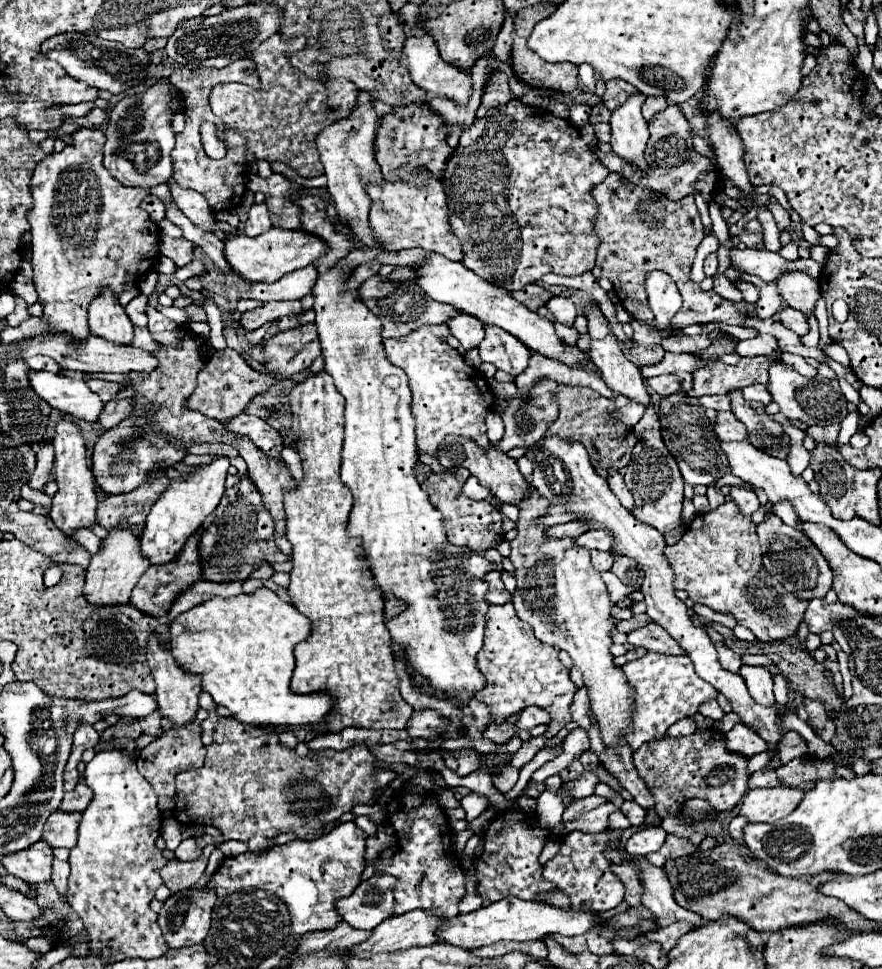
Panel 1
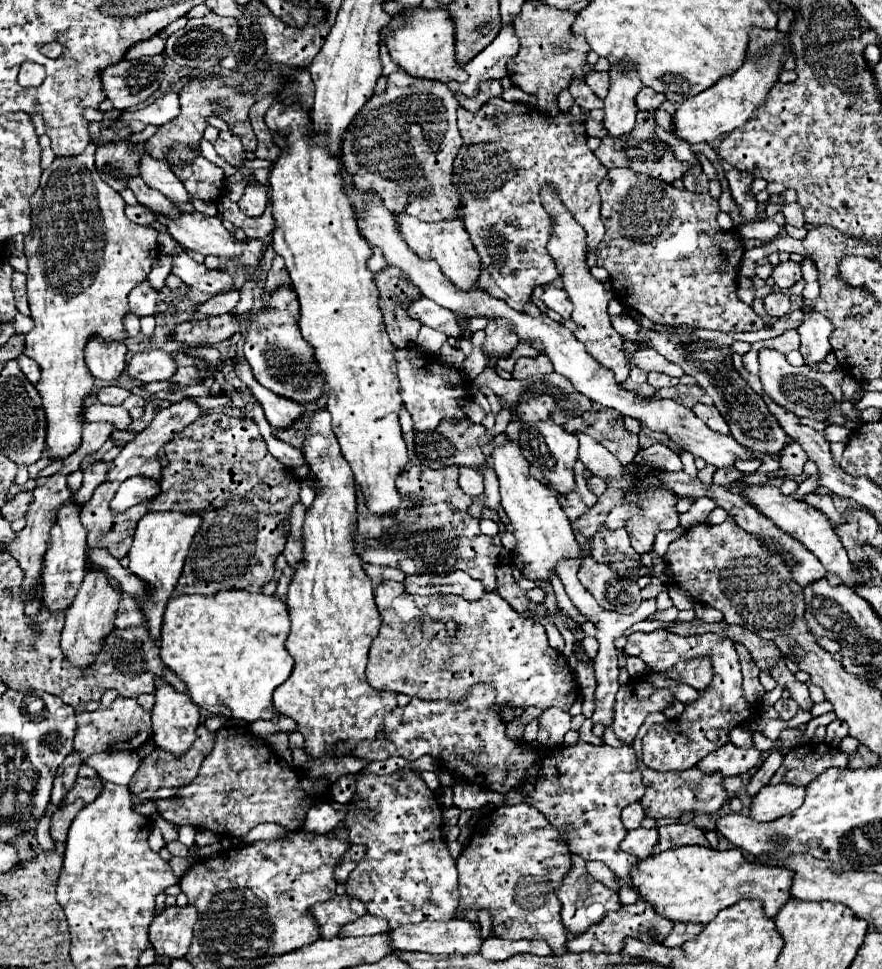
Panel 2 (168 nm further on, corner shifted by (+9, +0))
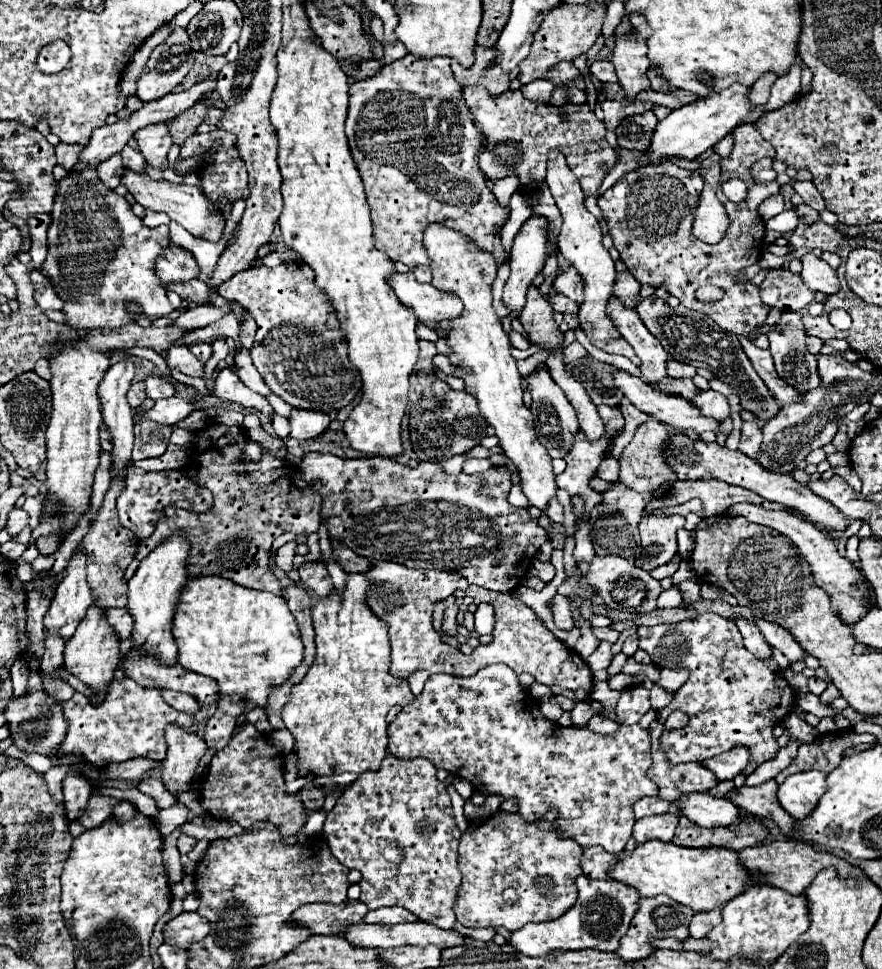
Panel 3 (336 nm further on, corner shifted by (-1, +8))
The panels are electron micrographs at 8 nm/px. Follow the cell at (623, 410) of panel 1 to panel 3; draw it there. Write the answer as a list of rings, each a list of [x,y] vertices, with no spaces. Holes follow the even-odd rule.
[[[613,293],[611,301],[607,305],[607,315],[615,323],[617,331],[623,335],[623,339],[635,349],[637,357],[641,359],[641,373],[657,383],[667,375],[665,363],[667,363],[667,351],[663,345],[647,331],[635,309],[621,303],[621,299]]]

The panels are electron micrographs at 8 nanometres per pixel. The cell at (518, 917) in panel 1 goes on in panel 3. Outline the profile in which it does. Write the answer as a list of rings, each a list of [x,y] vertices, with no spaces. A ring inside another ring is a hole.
[[[415,921],[403,925],[351,925],[343,935],[351,945],[361,949],[389,949],[401,945],[441,945],[441,947],[457,947],[467,941],[467,937],[449,929],[443,931],[431,923]]]

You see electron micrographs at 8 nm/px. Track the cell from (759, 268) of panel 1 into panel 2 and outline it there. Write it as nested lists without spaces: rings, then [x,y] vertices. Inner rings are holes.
[[[785,261],[785,263],[779,263],[773,267],[773,273],[771,273],[771,279],[775,281],[777,287],[785,289],[789,285],[793,285],[795,281],[799,281],[803,277],[801,273],[801,263],[793,263],[793,261]]]

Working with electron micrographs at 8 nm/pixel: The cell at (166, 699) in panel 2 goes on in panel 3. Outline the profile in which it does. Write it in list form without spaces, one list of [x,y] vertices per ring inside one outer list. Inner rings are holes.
[[[169,725],[165,739],[169,749],[161,767],[161,777],[167,791],[179,795],[183,791],[189,791],[197,763],[205,755],[207,745],[201,735],[189,733],[179,725]]]

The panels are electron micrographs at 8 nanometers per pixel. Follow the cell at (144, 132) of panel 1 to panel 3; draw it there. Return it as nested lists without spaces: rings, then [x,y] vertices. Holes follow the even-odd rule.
[[[113,155],[111,159],[103,161],[101,165],[97,165],[97,177],[109,187],[109,189],[115,189],[119,183],[121,183],[121,175],[123,175],[123,167],[119,165],[121,163],[121,155]]]

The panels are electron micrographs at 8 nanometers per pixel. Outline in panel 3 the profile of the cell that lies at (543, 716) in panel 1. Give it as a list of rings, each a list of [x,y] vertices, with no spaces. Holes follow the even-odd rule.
[[[587,701],[577,703],[575,709],[571,711],[571,717],[573,717],[573,725],[575,727],[585,727],[593,715],[595,715],[595,711],[591,709],[591,705]]]

